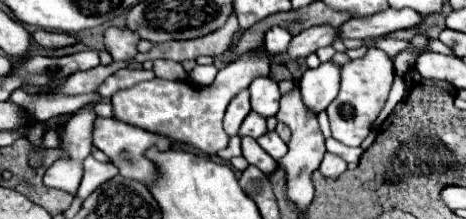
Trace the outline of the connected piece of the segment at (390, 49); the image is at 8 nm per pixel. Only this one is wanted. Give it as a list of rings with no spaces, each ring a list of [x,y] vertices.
[[[380,38],[378,42],[372,42],[370,46],[378,46],[378,48],[382,48],[390,58],[394,58],[400,50],[404,50],[404,48],[408,46],[408,42],[404,42],[404,40],[392,40],[392,38]]]

